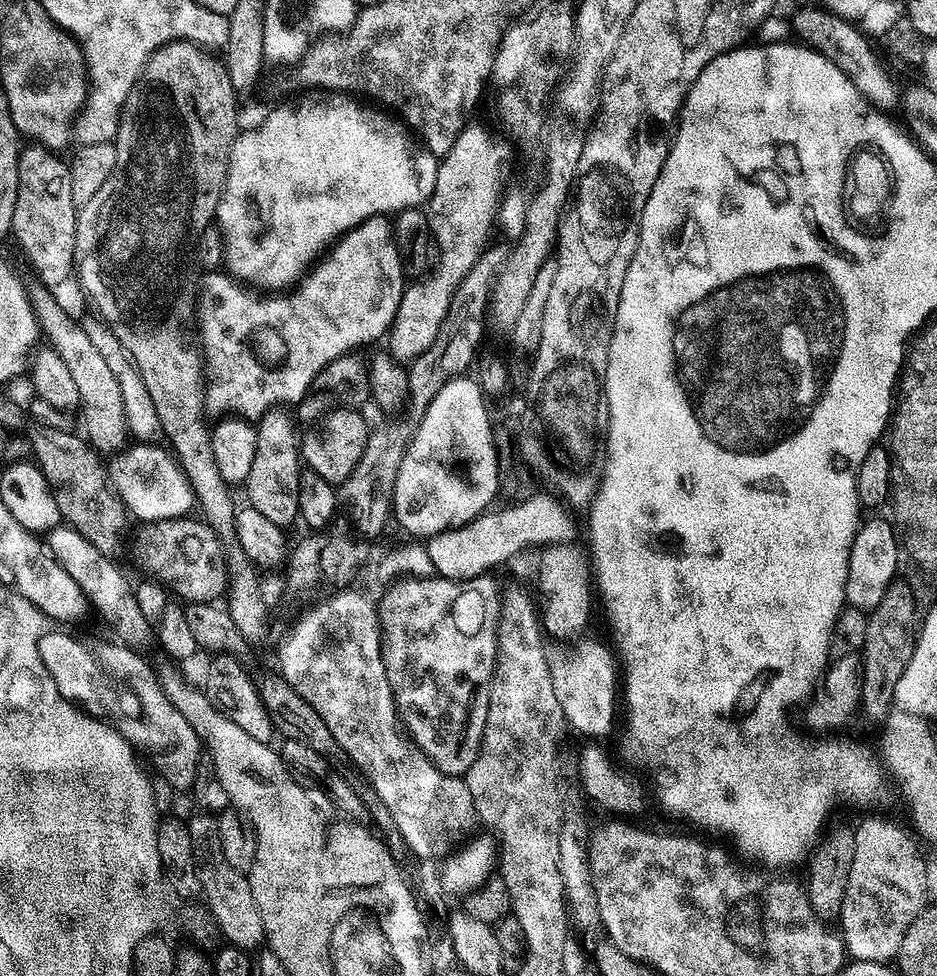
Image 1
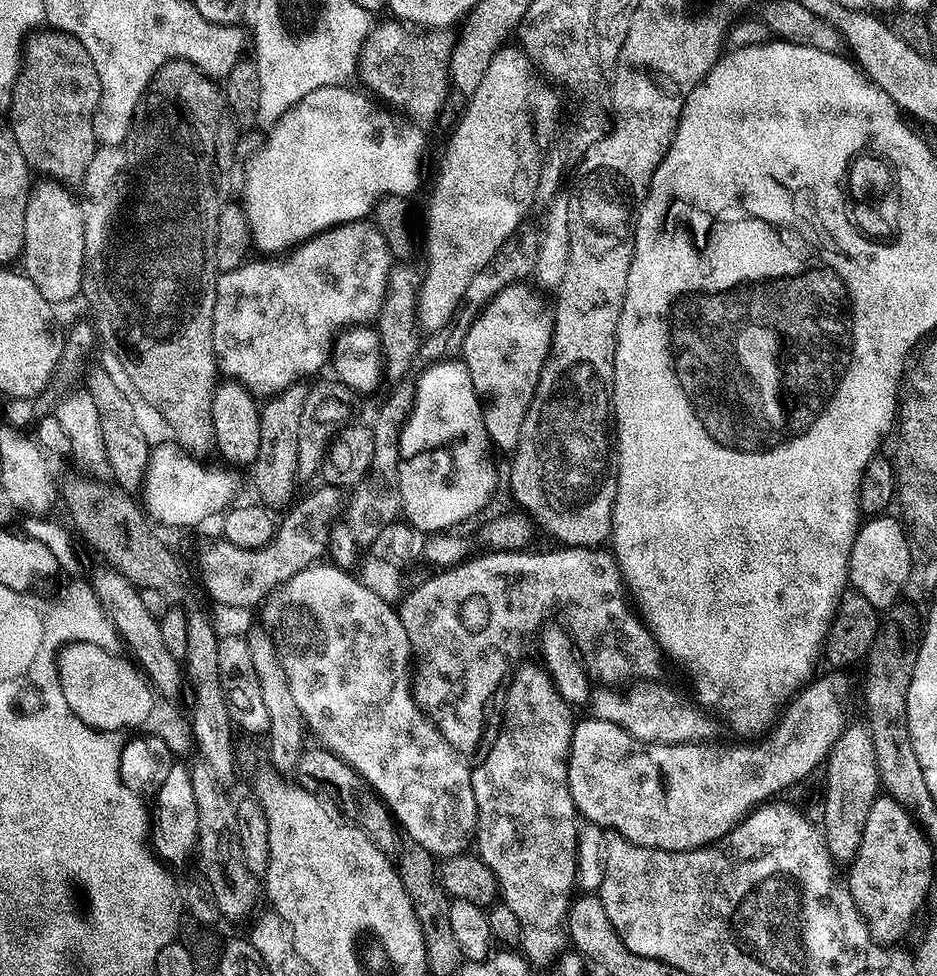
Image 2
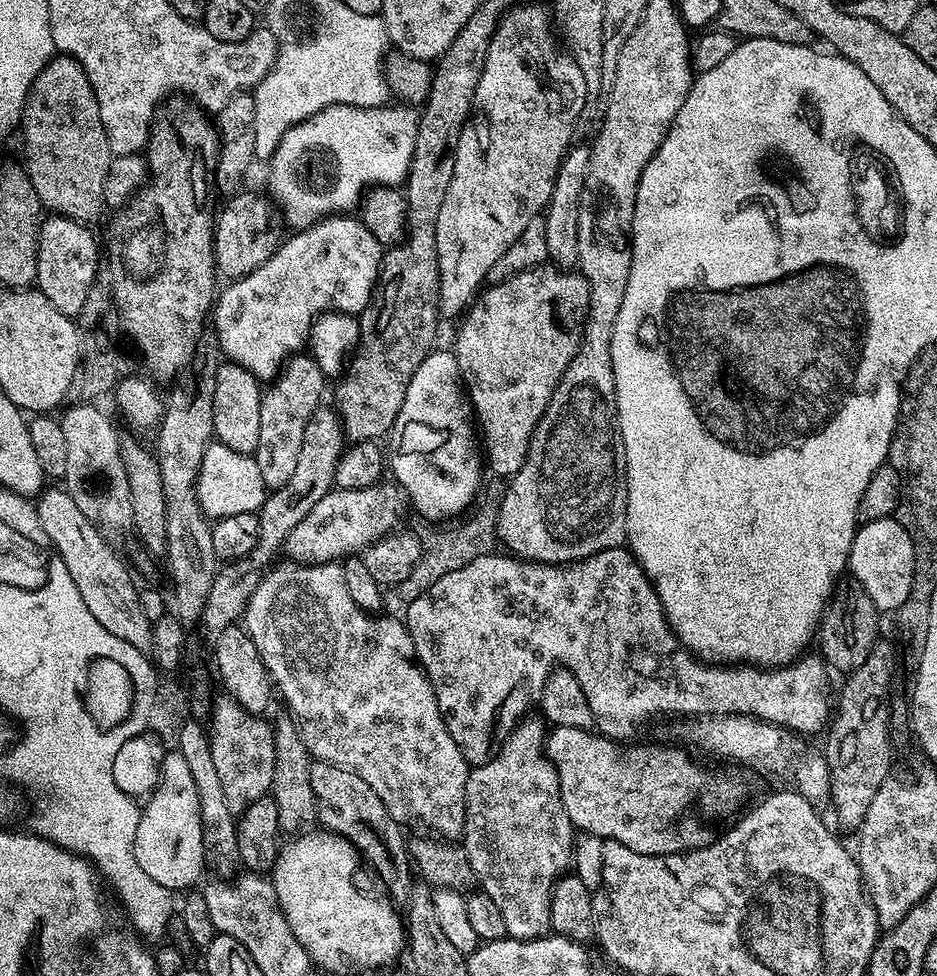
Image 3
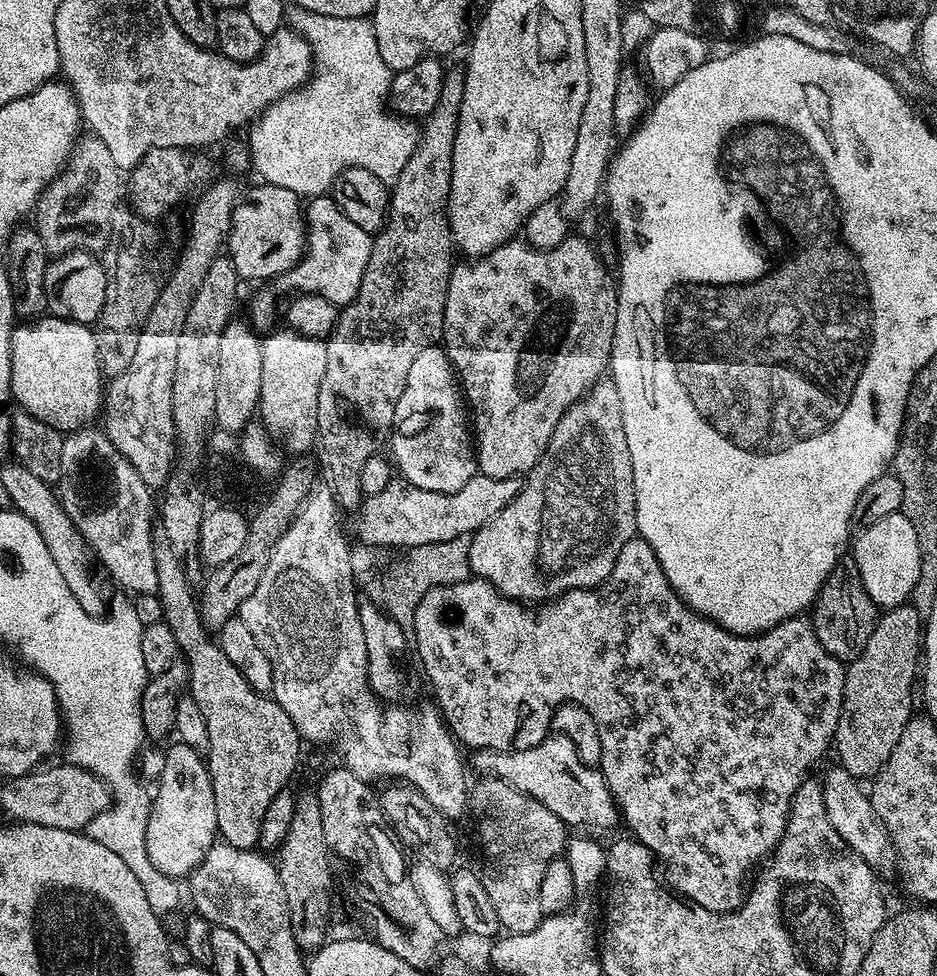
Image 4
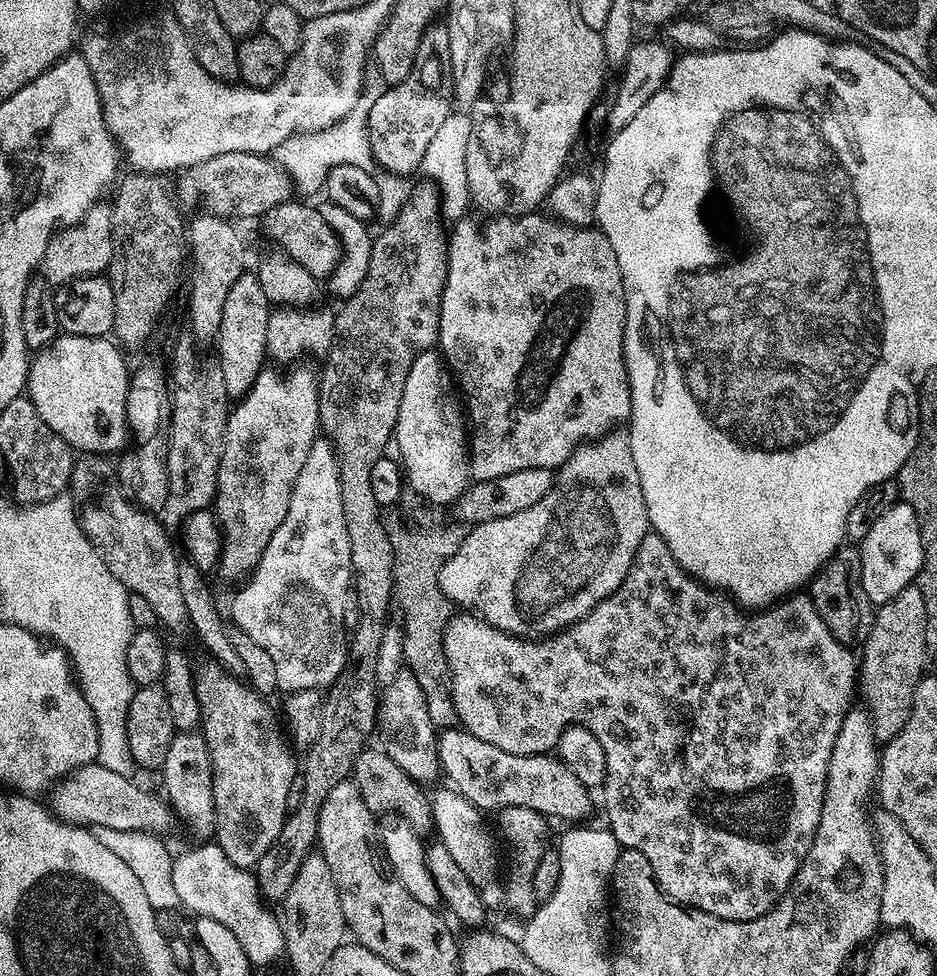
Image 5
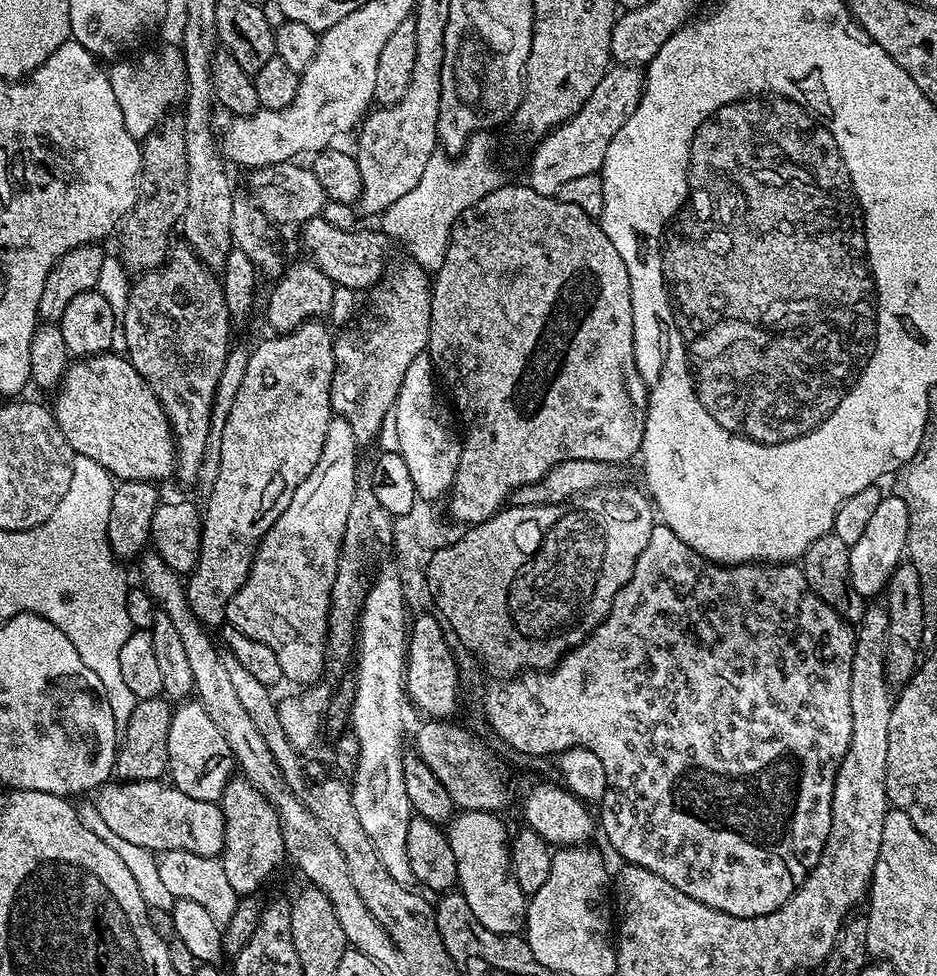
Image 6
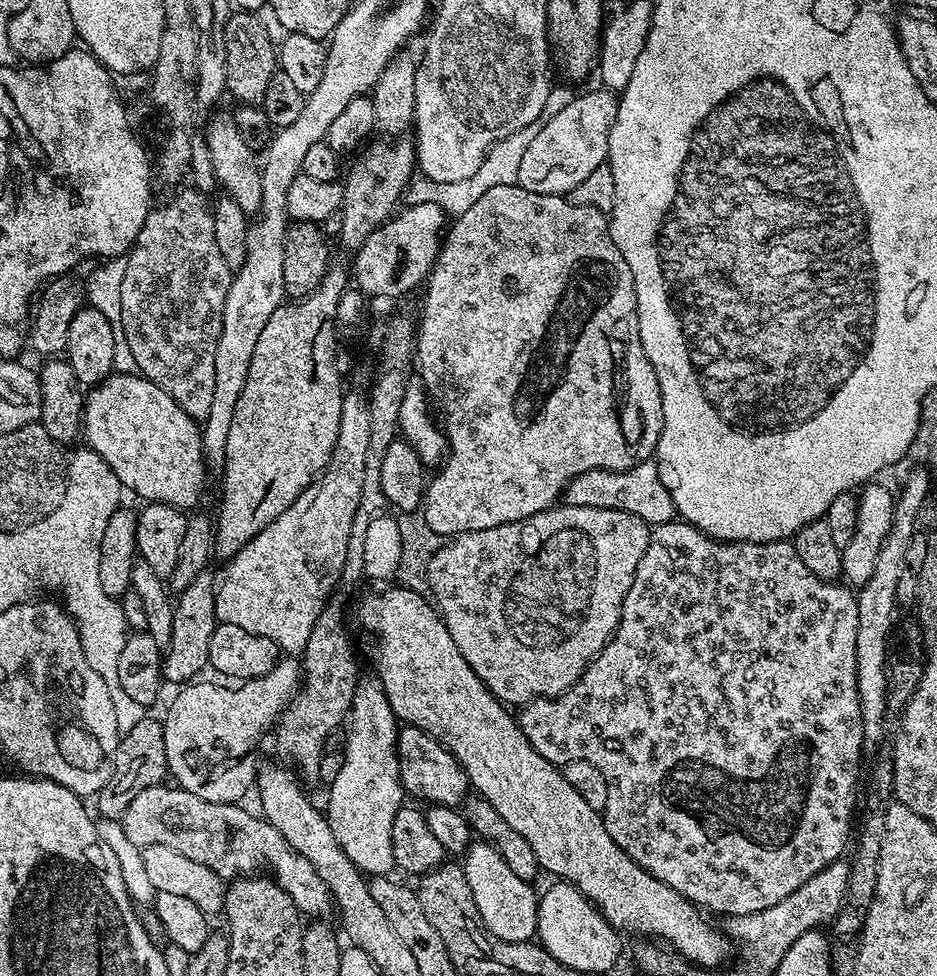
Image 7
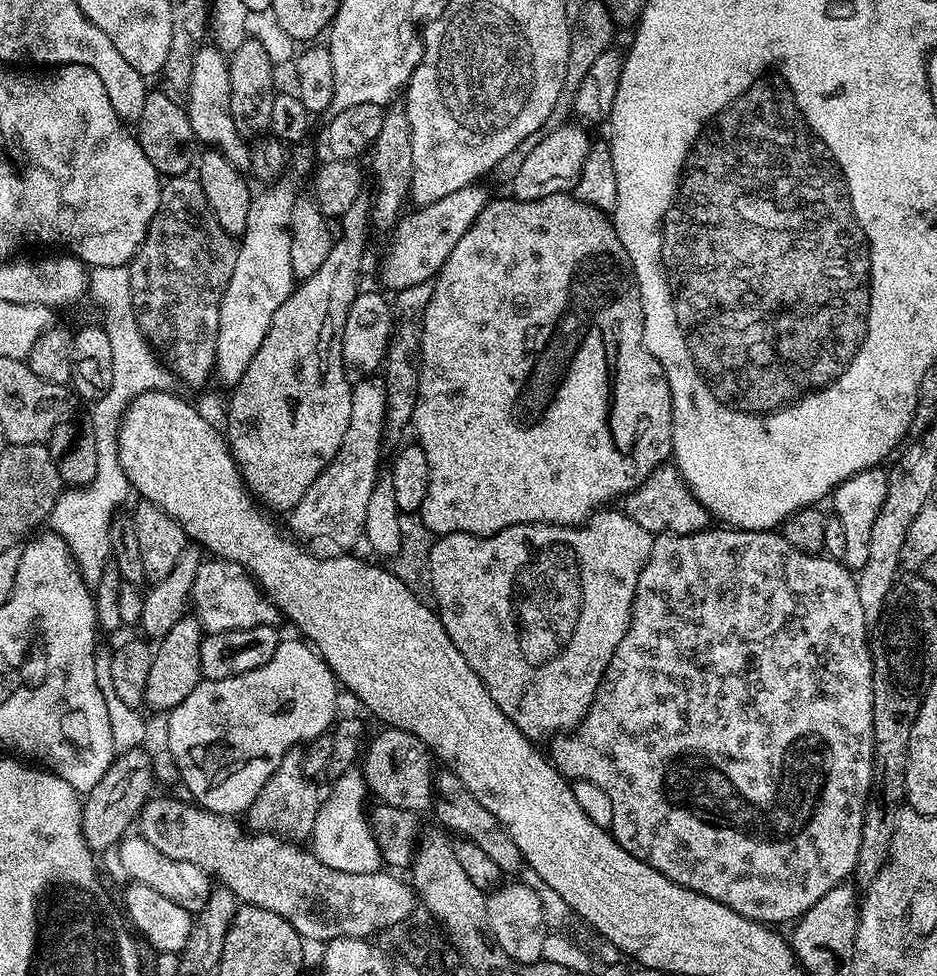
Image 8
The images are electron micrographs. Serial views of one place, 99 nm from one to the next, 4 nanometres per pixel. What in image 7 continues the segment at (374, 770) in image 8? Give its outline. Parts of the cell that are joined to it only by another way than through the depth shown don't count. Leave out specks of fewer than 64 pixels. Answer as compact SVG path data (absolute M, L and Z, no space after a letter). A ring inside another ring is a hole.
M401 727L396 738L396 757L400 763L400 781L409 797L417 796L420 800L428 800L429 805L463 805L470 792L468 775L454 758L452 751L430 734L426 734L421 728Z

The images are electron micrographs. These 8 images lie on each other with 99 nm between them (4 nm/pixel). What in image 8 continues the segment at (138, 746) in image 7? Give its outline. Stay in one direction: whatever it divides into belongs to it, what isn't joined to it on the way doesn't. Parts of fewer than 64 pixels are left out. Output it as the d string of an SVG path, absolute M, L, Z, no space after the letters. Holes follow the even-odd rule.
M132 748L130 751L119 753L102 782L85 795L81 805L82 832L86 842L94 852L112 849L127 835L130 824L135 823L144 805L147 804L154 786L154 768L152 760L145 749Z

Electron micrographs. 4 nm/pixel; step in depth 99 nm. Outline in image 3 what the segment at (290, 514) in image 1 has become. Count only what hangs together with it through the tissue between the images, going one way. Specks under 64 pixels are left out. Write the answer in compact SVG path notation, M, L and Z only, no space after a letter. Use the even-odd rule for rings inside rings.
M297 354L284 361L280 375L263 389L260 397L259 439L254 455L258 470L262 470L265 489L277 490L283 487L294 473L306 424L310 422L316 408L321 407L320 395L324 392L324 383L326 377L314 356Z

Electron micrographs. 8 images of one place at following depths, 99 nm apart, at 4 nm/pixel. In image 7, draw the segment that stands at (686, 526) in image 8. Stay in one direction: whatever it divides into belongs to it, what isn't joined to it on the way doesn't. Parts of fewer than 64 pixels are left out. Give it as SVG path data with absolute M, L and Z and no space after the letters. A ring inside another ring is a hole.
M655 459L644 460L635 464L630 470L611 472L610 470L586 470L586 474L578 474L564 487L563 503L570 508L601 508L602 510L622 510L626 514L634 514L642 518L645 524L655 526L677 519L674 498L670 498L670 490L662 486L662 478L658 474Z

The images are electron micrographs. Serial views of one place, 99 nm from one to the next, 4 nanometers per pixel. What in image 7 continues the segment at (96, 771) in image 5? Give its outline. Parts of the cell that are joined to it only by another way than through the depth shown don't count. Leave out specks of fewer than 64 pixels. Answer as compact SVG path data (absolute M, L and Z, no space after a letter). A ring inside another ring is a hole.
M164 782L150 786L149 789L142 790L126 806L122 823L126 838L130 838L130 842L134 842L141 850L150 846L170 846L170 850L174 850L186 858L191 858L194 862L202 862L202 866L206 866L206 870L214 870L214 874L218 874L225 882L231 882L241 876L263 873L264 867L268 864L269 870L267 869L267 871L270 873L271 879L275 880L278 887L286 894L290 894L301 917L313 916L316 919L313 921L324 922L327 921L324 919L328 915L333 915L334 901L326 882L322 882L322 878L318 878L318 872L314 870L314 866L310 866L310 862L306 862L306 858L302 858L302 854L298 854L298 850L294 850L282 838L282 834L278 834L278 830L274 830L274 826L270 826L270 822L265 820L263 815L257 814L255 811L253 811L254 813L247 812L246 809L240 808L244 806L239 803L206 802L206 798L198 798L198 794L190 794L182 787L167 788L167 786L168 784Z

